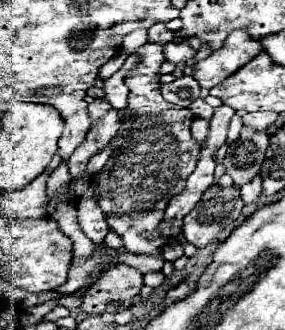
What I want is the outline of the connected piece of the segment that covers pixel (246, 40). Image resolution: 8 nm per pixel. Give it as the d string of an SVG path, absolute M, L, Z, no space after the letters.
M235 30L229 34L217 52L195 64L193 78L201 86L201 96L205 98L215 84L229 78L235 70L251 62L259 52L263 52L261 42L251 38L247 30Z

